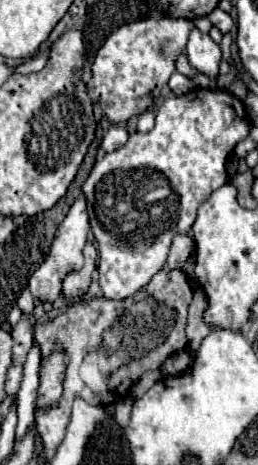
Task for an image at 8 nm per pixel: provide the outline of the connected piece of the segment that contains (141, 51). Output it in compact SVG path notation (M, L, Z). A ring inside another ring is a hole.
M147 18L123 24L105 40L95 54L91 78L85 82L85 86L93 102L101 108L103 116L107 116L111 124L127 122L155 104L161 88L175 72L175 60L185 50L191 28L193 22L185 18Z

